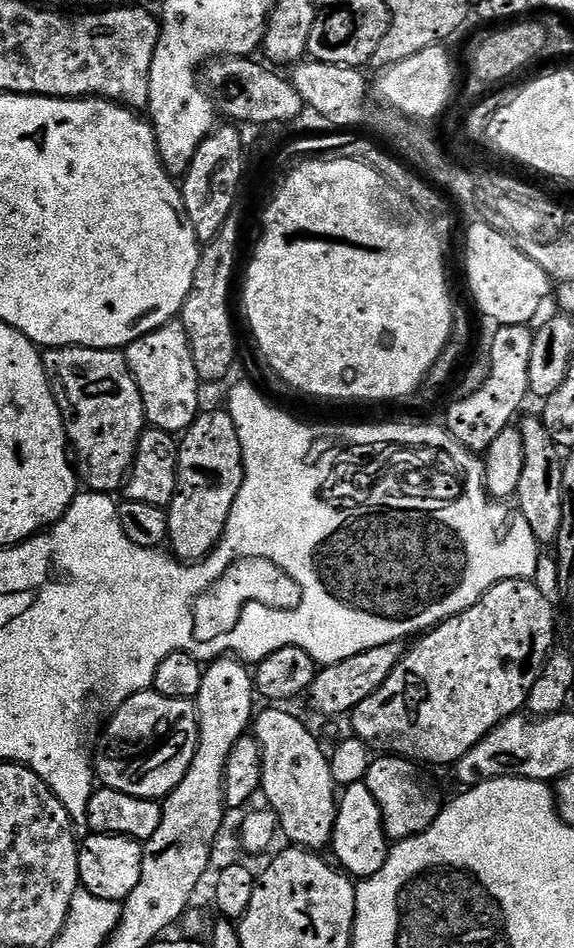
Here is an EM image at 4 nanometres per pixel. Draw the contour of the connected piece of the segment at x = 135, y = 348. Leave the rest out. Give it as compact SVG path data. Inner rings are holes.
M179 319L138 338L126 349L128 369L138 382L142 394L144 419L151 427L173 434L183 434L202 411L200 387L202 381L194 370L194 354L190 350L190 338Z

